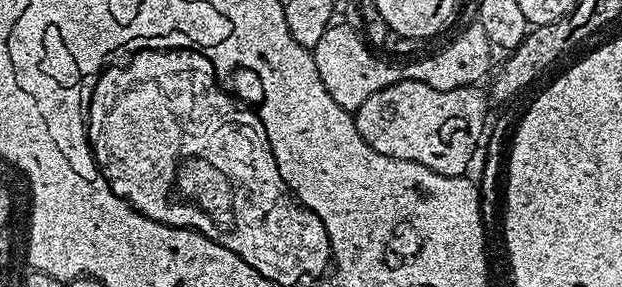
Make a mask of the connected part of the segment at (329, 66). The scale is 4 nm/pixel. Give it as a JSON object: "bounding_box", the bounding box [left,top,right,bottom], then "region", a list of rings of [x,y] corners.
{"bounding_box":[312,22,492,114],"region":[[[334,22],[312,51],[324,90],[328,90],[337,105],[344,106],[344,110],[353,114],[372,94],[401,80],[419,80],[436,90],[456,90],[477,85],[490,68],[492,45],[488,42],[488,34],[484,34],[484,26],[470,22],[447,48],[440,49],[435,56],[426,56],[415,64],[406,64],[401,68],[398,64],[389,64],[373,56],[346,22]]]}

